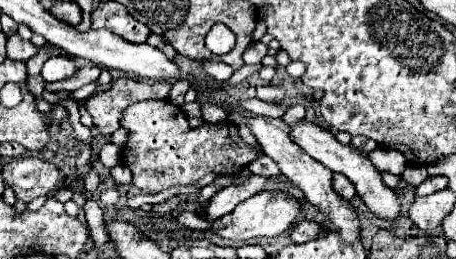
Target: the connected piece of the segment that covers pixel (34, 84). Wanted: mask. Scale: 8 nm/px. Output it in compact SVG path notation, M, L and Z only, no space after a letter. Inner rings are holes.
M29 76L29 78L27 78L27 88L29 88L29 92L31 92L33 96L41 98L43 88L45 88L45 80L43 80L41 76Z

